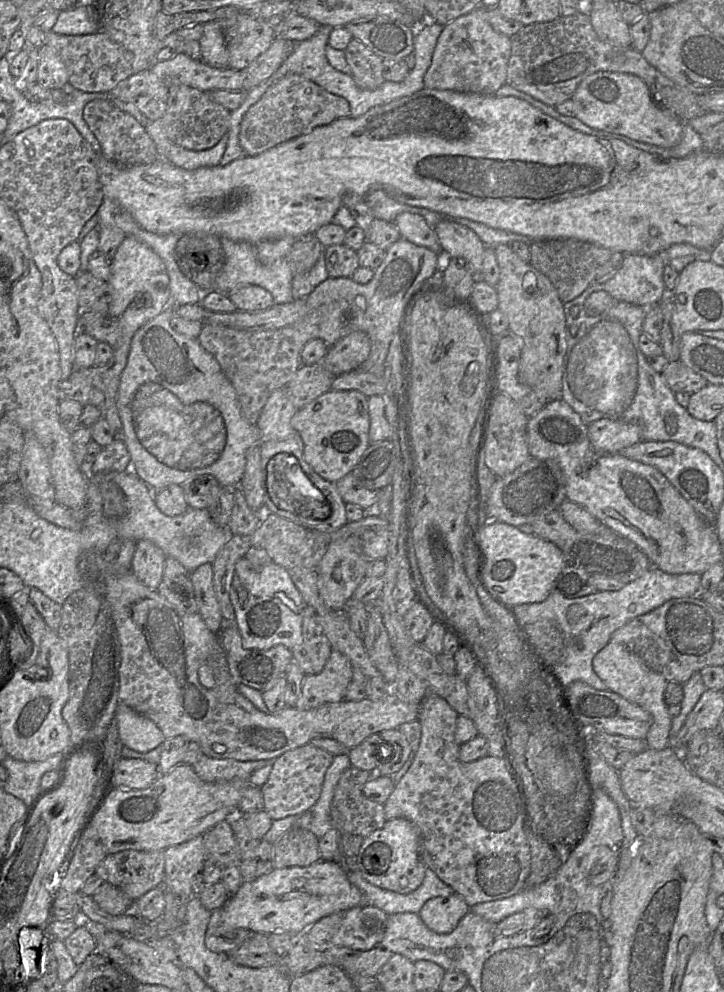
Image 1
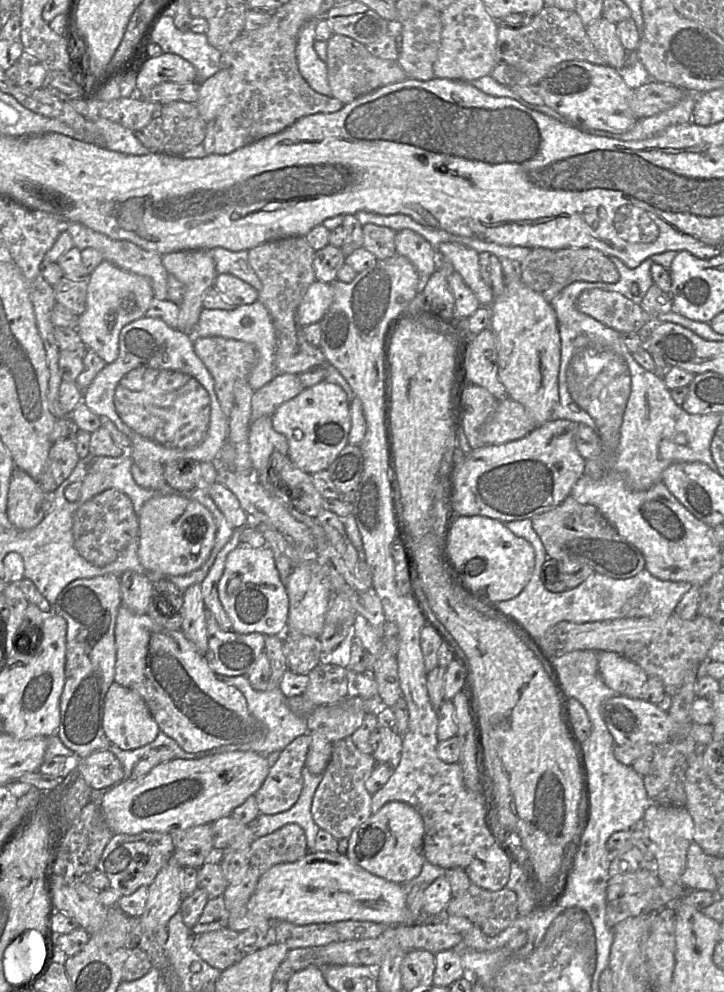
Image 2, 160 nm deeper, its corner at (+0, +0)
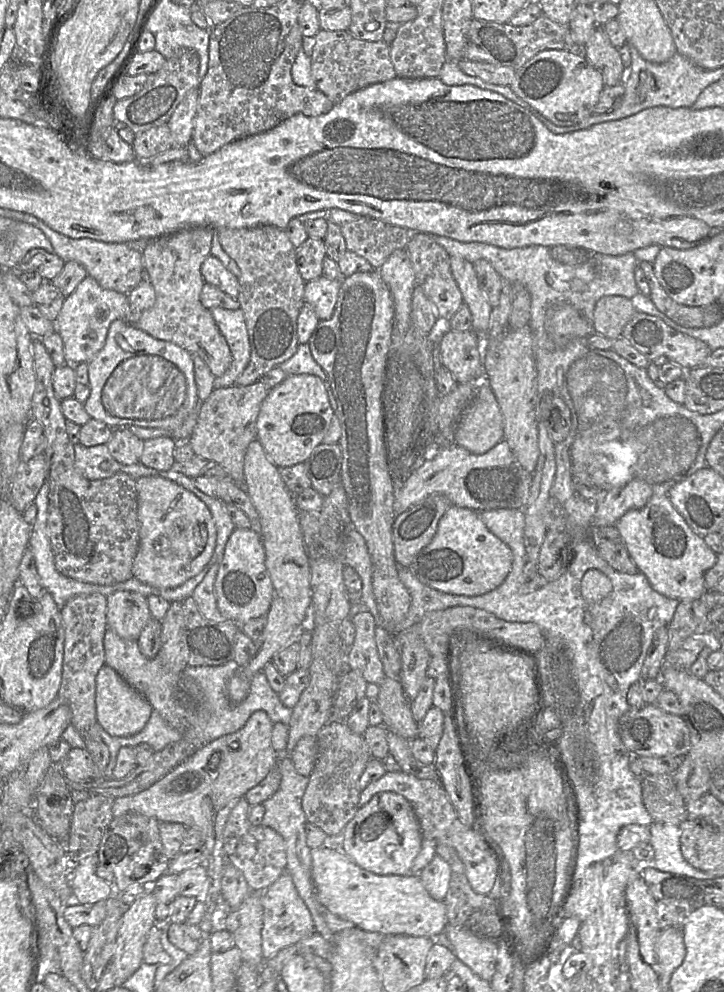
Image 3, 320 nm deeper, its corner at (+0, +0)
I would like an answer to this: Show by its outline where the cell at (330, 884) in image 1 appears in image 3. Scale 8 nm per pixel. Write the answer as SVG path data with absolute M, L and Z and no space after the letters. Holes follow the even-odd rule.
M319 847L315 849L311 849L311 860L312 860L312 879L315 884L317 895L319 901L334 915L340 917L341 919L350 921L365 931L369 932L378 932L385 935L395 935L395 934L403 934L410 936L422 936L422 937L430 937L435 942L435 936L444 931L445 926L448 924L448 919L446 915L446 905L444 901L438 901L433 899L427 890L425 889L420 876L416 876L412 873L405 875L378 875L373 872L370 872L366 869L363 869L355 862L353 862L342 850L340 847Z

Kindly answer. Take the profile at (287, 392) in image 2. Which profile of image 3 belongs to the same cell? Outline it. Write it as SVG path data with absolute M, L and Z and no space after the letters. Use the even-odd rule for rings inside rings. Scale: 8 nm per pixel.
M260 381L246 386L232 385L214 389L209 397L202 402L196 426L188 440L197 456L218 463L235 483L242 486L244 458L249 444L257 439L257 417L269 390Z

